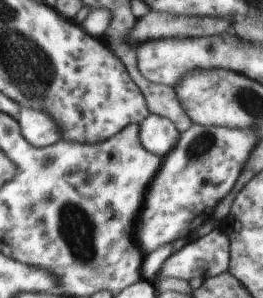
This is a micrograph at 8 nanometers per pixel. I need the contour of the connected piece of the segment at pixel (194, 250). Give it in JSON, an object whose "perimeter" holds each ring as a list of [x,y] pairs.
{"perimeter":[[[220,228],[195,240],[190,239],[184,247],[163,261],[156,280],[173,277],[189,282],[193,278],[201,277],[205,280],[228,272],[231,258],[229,246],[228,236]]]}

